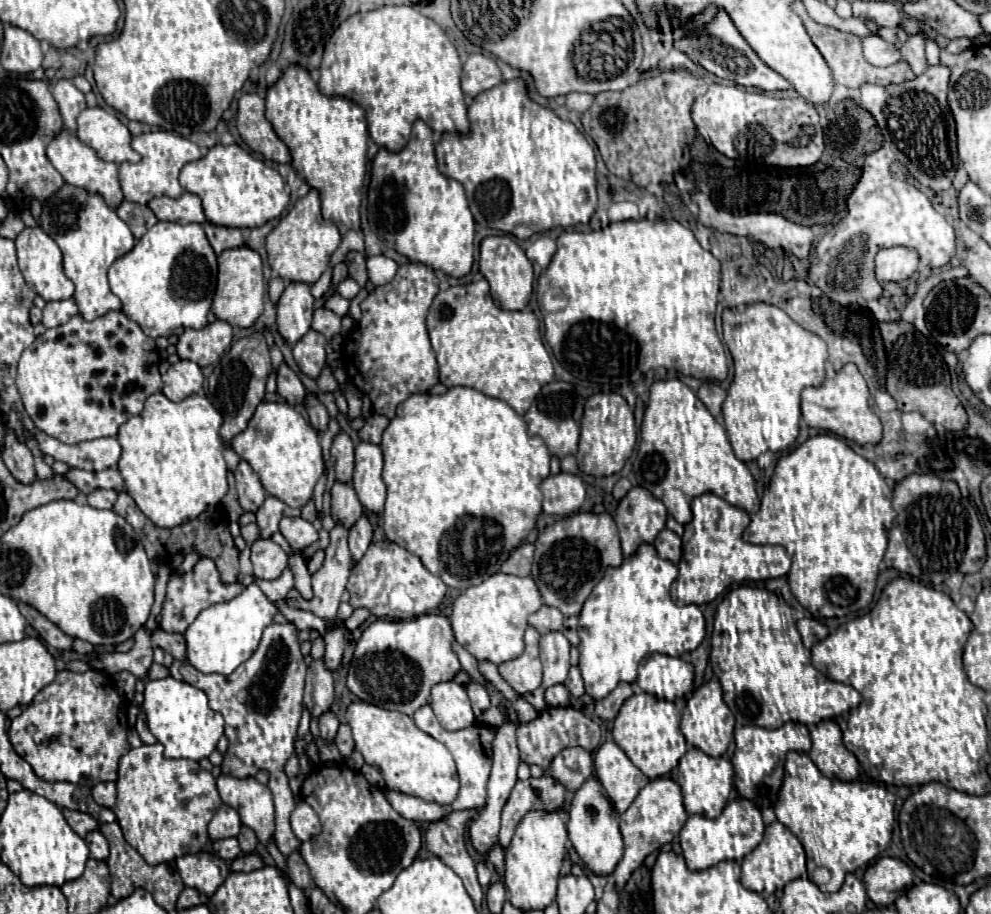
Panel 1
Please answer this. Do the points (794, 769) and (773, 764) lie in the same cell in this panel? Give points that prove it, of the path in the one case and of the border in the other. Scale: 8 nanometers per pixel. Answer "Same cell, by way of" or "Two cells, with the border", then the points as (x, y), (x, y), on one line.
Two cells, with the border (774, 808), (775, 805), (777, 805), (779, 791), (781, 790), (781, 785), (784, 779), (784, 764), (787, 755), (791, 751), (809, 754)

